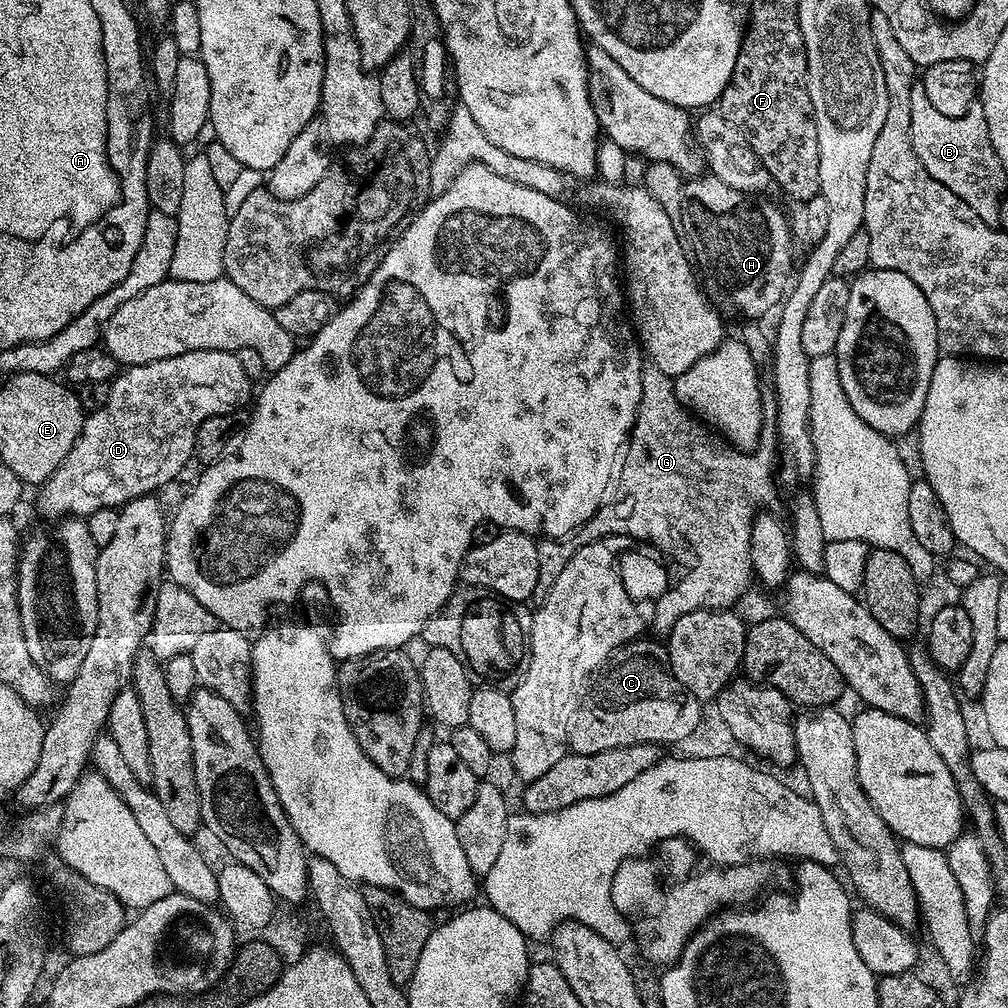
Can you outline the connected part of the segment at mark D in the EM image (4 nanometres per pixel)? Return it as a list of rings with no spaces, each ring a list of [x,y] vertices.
[[[194,350],[187,352],[181,356],[174,358],[166,358],[158,362],[150,362],[149,364],[133,364],[125,367],[123,371],[111,381],[108,389],[108,397],[106,398],[106,406],[102,406],[98,410],[87,413],[82,426],[82,434],[74,442],[74,446],[70,450],[70,454],[66,454],[66,458],[58,466],[58,470],[54,470],[54,474],[49,480],[44,481],[39,489],[40,497],[36,500],[36,508],[44,516],[49,516],[49,521],[56,522],[61,518],[87,518],[90,514],[94,514],[94,510],[102,510],[103,508],[119,509],[128,501],[138,498],[139,496],[147,496],[149,494],[159,493],[159,488],[163,484],[168,484],[184,467],[188,464],[188,459],[193,459],[196,451],[196,431],[198,426],[202,426],[202,422],[211,416],[227,416],[235,413],[235,408],[240,408],[244,403],[249,403],[250,397],[254,392],[253,381],[248,379],[246,370],[242,370],[242,364],[238,362],[236,353],[223,352],[222,350]]]

